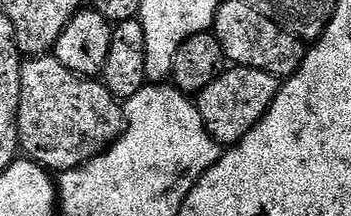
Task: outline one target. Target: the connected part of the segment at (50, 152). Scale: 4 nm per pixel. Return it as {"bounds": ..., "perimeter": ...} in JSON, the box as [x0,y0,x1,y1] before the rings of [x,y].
{"bounds":[18,55,125,175],"perimeter":[[[52,55],[23,60],[18,143],[21,152],[37,165],[61,175],[103,153],[125,130],[125,108],[101,80],[68,71]]]}

